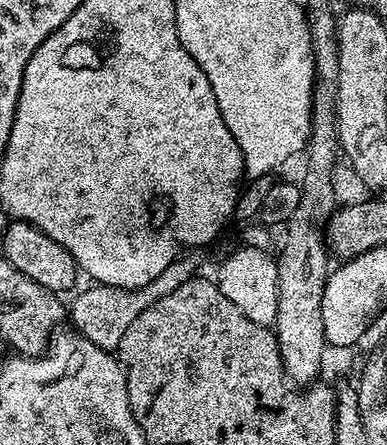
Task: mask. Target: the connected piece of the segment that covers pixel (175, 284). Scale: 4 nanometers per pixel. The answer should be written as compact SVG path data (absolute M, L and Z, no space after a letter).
M192 249L183 255L177 256L174 262L166 267L155 278L148 282L146 286L137 288L136 291L125 291L121 287L106 286L104 284L91 284L90 288L80 292L68 305L68 317L79 334L93 341L94 345L104 351L117 352L120 348L121 339L130 324L139 317L144 309L148 309L154 302L160 300L165 295L172 293L174 289L184 285L186 281L195 278L203 261L205 252L200 249Z

